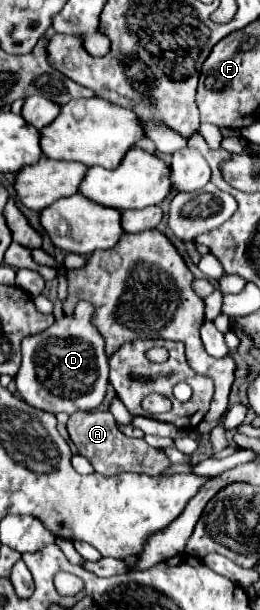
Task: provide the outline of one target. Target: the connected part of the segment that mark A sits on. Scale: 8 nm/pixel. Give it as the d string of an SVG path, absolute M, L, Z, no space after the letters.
M94 411L94 413L74 413L70 415L68 421L68 433L78 447L80 455L88 457L92 467L102 473L102 475L118 475L124 471L132 473L148 473L148 475L158 475L168 471L170 461L168 457L160 451L150 447L144 439L132 439L126 437L120 429L116 419L112 417L110 411Z

